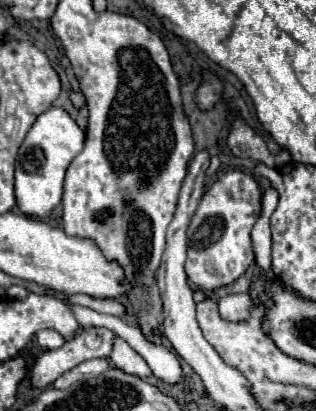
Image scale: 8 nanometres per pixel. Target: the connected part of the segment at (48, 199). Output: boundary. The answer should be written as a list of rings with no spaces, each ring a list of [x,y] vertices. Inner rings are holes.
[[[52,106],[36,118],[16,158],[16,204],[26,216],[42,218],[60,204],[64,172],[68,164],[82,152],[82,146],[84,130],[64,108]]]

